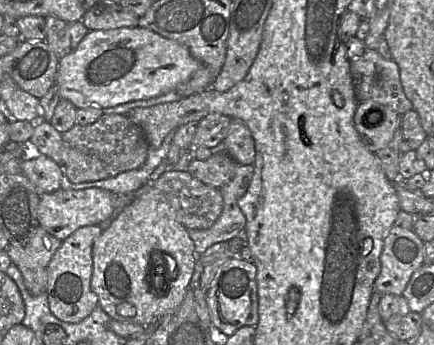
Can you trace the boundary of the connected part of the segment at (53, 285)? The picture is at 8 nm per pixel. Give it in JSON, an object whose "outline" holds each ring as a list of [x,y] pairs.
{"outline":[[[99,225],[84,226],[77,229],[64,241],[53,255],[48,266],[47,296],[51,313],[58,319],[79,323],[99,305],[98,296],[91,289],[93,274],[93,243],[100,236]]]}

